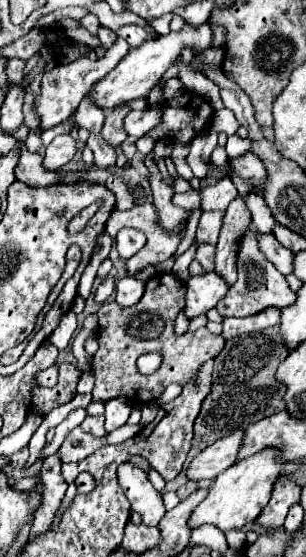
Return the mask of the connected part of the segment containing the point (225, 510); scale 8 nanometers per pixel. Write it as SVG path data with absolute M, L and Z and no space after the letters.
M263 450L247 460L233 464L231 468L227 468L223 474L215 478L215 484L209 488L205 500L193 510L191 518L187 520L187 526L193 530L203 524L213 524L221 532L247 526L259 516L259 510L263 510L265 504L269 502L273 482L281 476L285 464L287 462L281 460L275 450Z

